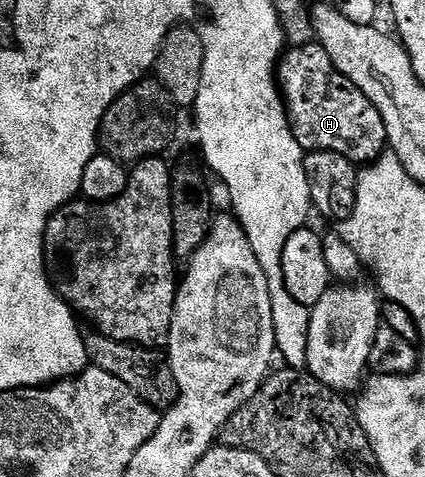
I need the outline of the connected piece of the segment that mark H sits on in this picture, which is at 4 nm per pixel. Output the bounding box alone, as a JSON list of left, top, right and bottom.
[276,43,387,167]

